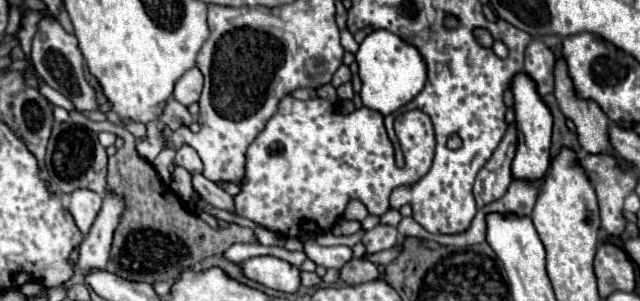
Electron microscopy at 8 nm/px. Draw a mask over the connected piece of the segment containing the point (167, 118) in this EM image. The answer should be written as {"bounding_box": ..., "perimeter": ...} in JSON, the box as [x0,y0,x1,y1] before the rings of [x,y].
{"bounding_box":[160,99,192,131],"perimeter":[[[168,99],[166,105],[164,105],[164,113],[160,115],[160,121],[168,129],[176,131],[182,125],[190,125],[192,117],[190,117],[190,113],[188,113],[188,109],[184,105],[180,105],[176,99]]]}

